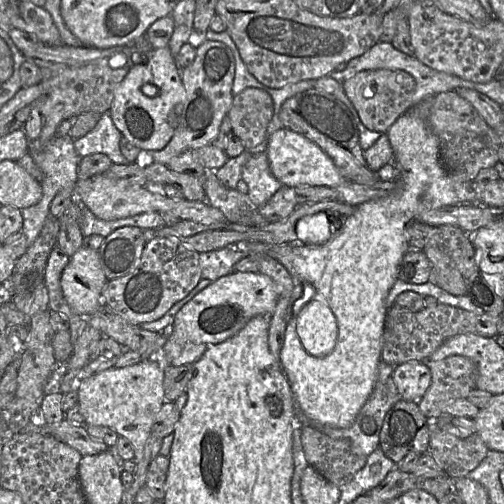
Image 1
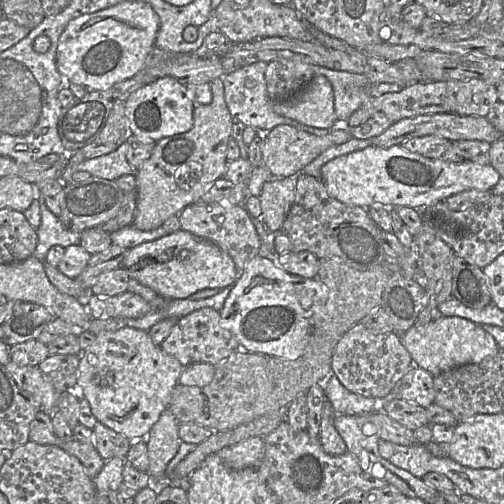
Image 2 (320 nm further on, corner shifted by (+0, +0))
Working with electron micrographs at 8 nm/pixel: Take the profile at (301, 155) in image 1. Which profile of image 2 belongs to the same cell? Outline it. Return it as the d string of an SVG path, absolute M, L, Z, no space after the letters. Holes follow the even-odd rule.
M370 145L326 163L321 169L320 180L329 196L348 206L364 209L407 206L418 209L470 189L491 191L500 178L490 164L430 159L405 150L400 145L390 148Z

